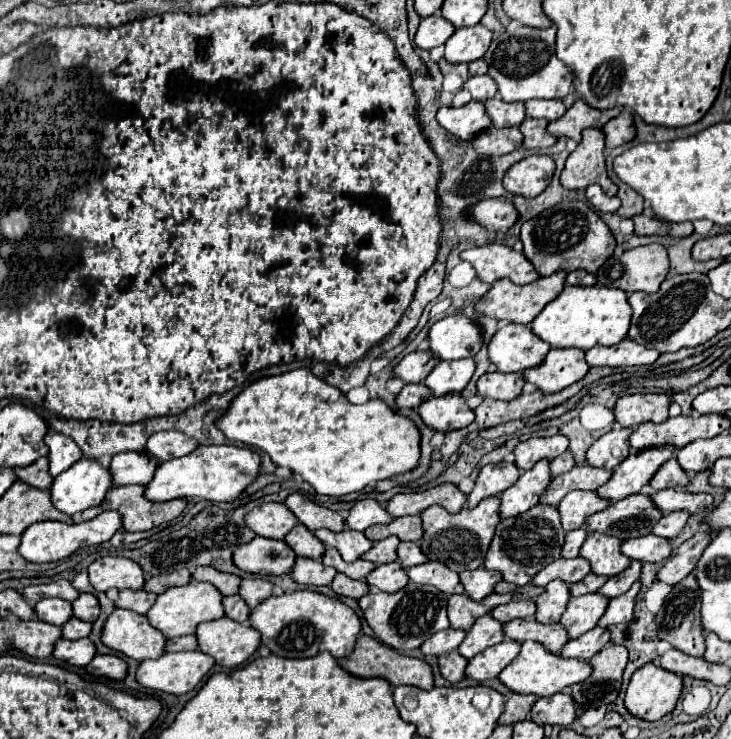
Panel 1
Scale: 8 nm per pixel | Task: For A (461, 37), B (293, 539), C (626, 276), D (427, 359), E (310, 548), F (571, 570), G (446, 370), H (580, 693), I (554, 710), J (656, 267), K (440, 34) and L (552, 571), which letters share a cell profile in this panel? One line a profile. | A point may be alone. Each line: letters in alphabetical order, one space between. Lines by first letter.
A
B E
C J
D
F L
G
H
I
K

